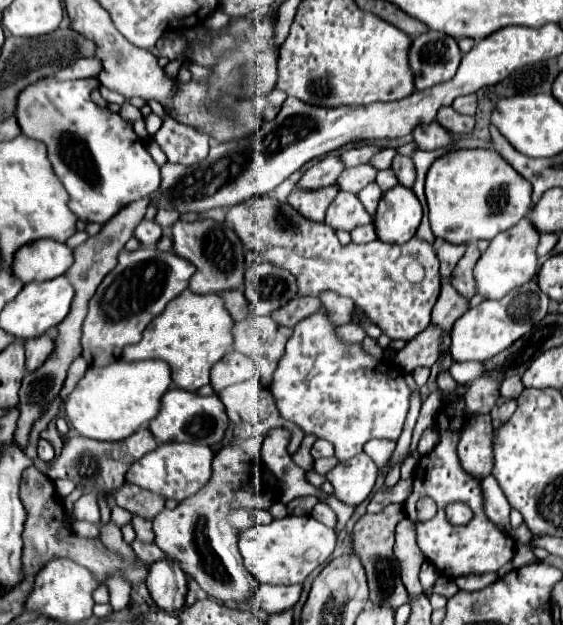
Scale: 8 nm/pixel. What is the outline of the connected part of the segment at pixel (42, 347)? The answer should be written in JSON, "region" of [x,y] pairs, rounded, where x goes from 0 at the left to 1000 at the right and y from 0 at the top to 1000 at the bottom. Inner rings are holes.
{"region":[[[83,534],[66,544],[48,544],[44,563],[48,563],[48,598],[52,598],[52,595],[73,589],[80,582],[80,576],[91,570],[94,544],[83,541]]]}

